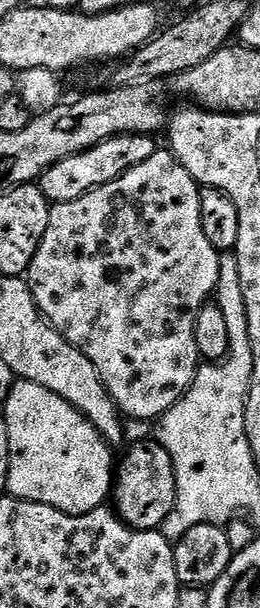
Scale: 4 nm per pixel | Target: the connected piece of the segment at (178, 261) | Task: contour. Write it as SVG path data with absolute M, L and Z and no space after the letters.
M156 149L155 154L149 156L149 160L145 160L145 164L137 164L137 168L129 168L129 172L117 176L117 180L77 200L54 203L49 212L49 228L45 228L45 236L37 248L37 256L33 256L25 275L25 281L31 289L31 295L35 298L40 314L51 323L63 339L73 344L73 348L89 356L109 396L113 396L113 400L127 418L150 420L162 418L164 412L173 408L173 404L177 404L177 400L181 400L181 396L193 384L195 373L199 371L201 365L195 339L195 321L199 309L208 305L209 299L216 293L221 254L213 248L213 244L209 244L209 236L205 236L205 228L201 228L200 189L199 183L193 176L189 176L189 172L185 172L185 168L176 160L170 149Z

